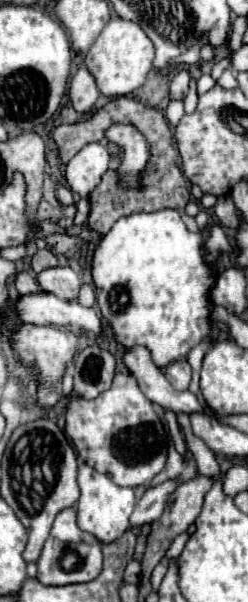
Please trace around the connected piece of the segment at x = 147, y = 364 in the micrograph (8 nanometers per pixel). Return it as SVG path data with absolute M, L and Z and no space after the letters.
M134 346L124 350L122 356L126 368L130 370L130 374L136 378L142 394L160 404L162 408L168 408L172 412L202 412L202 404L196 400L196 396L192 392L178 392L170 386L170 382L166 380L162 368L158 368L150 356L150 350L146 346Z

